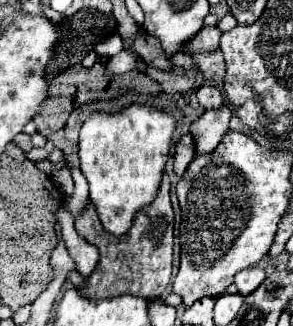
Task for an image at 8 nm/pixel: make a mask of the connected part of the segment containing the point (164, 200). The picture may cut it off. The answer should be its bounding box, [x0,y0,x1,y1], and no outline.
[76,174,174,300]

